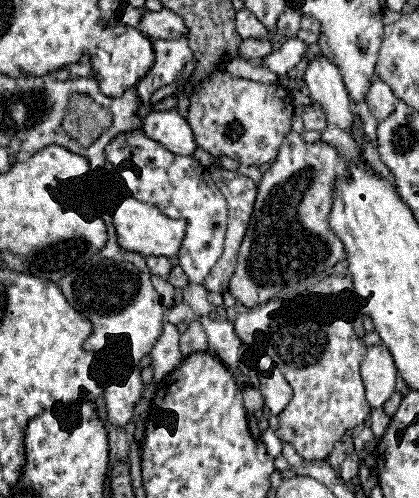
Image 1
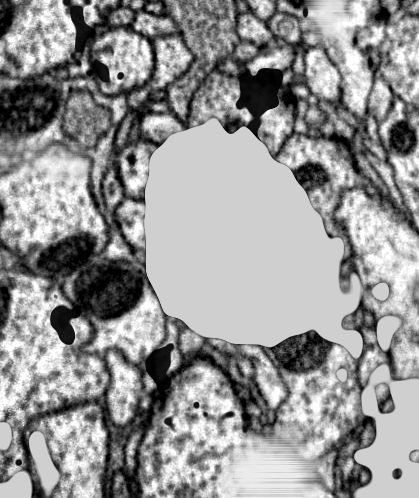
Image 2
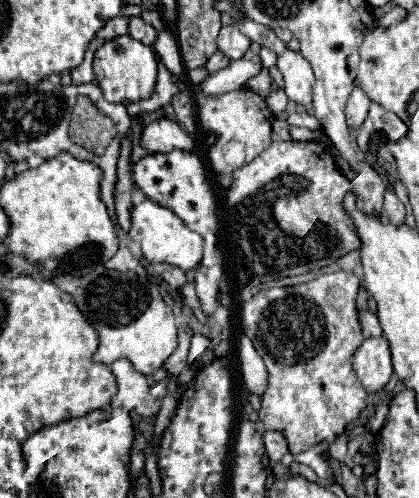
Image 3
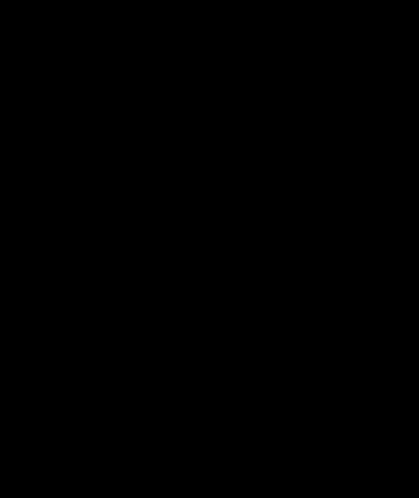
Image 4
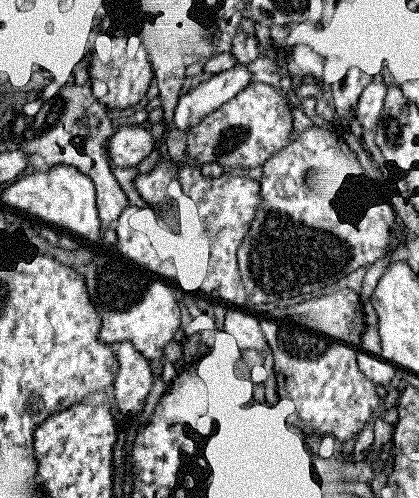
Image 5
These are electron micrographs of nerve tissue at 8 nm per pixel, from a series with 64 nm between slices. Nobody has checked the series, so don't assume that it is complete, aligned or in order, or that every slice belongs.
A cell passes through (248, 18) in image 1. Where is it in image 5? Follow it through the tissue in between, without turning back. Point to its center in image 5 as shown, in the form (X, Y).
(246, 48)

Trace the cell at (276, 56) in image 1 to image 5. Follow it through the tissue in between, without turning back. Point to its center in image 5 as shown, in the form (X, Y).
(225, 86)

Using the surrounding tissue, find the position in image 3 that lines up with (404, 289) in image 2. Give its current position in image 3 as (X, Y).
(406, 281)

